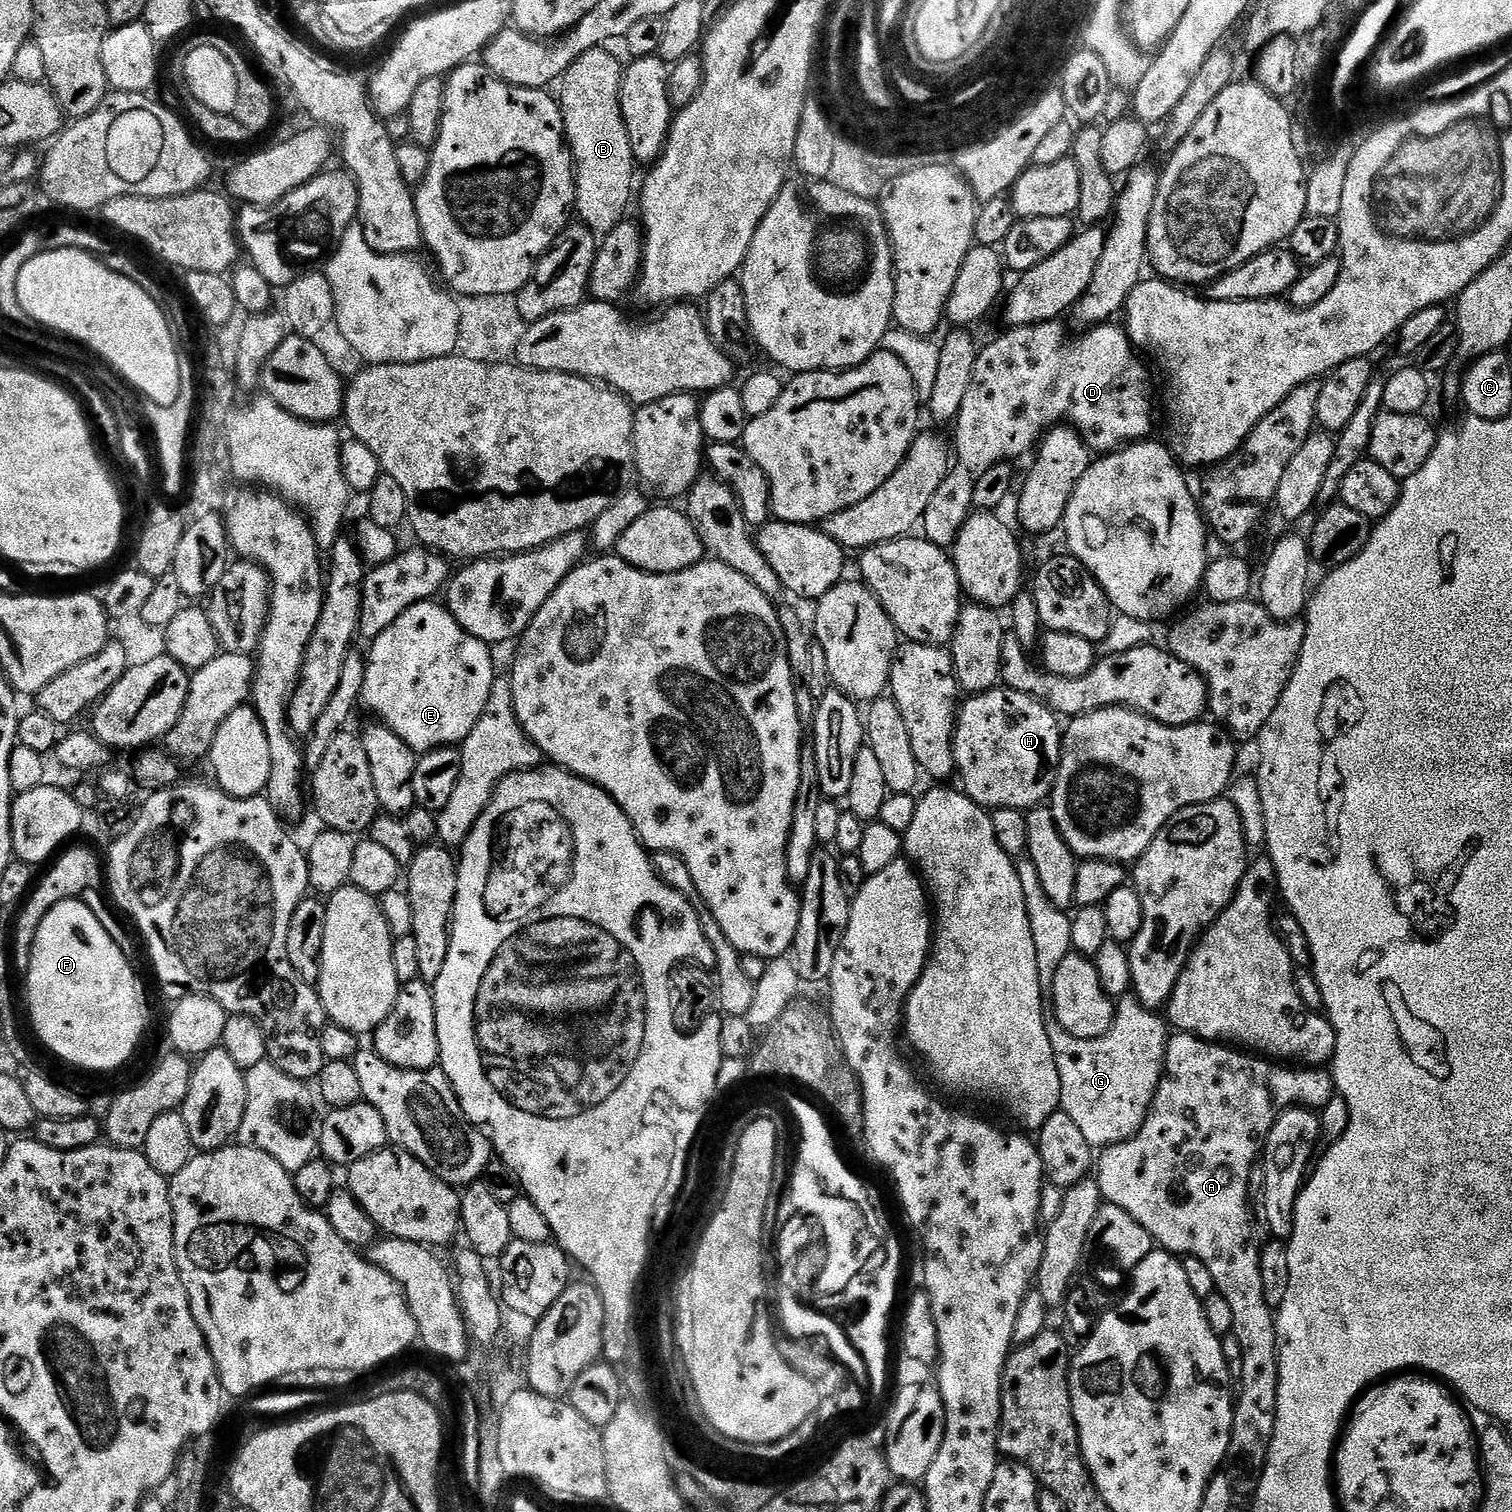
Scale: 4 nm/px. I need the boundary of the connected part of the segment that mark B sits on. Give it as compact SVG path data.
M607 47L595 48L582 58L575 60L570 70L564 73L562 83L559 85L558 103L560 113L564 119L564 135L568 141L568 147L574 161L574 175L576 177L576 202L575 215L583 225L591 228L596 234L603 234L614 230L629 215L628 203L633 203L632 187L637 187L636 171L638 165L634 158L634 150L630 146L630 134L626 130L626 122L622 118L622 106L620 105L620 83L624 77L624 68L616 56L608 53Z

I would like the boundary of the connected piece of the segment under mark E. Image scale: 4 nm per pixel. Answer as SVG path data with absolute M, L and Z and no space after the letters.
M421 600L419 604L410 606L410 610L406 610L402 613L389 628L382 630L382 634L378 634L374 637L371 641L372 649L366 652L366 682L362 686L362 694L360 695L363 707L368 707L369 710L376 715L373 717L375 717L379 723L384 724L390 730L394 730L394 734L398 734L398 738L402 738L402 742L406 742L406 746L410 746L413 752L417 754L423 754L435 748L447 748L449 746L459 746L463 744L464 739L470 734L470 730L474 730L478 718L482 718L482 710L486 710L486 702L490 702L490 690L494 686L494 682L498 679L496 664L492 661L493 649L489 647L489 645L483 644L478 638L471 636L470 633L451 616L443 603L436 603L440 602Z

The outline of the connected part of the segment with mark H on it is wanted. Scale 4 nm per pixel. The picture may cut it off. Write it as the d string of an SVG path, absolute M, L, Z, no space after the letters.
M997 686L980 695L969 695L961 703L956 717L956 736L953 738L956 755L956 772L975 804L985 810L997 808L1018 808L1031 810L1041 807L1051 797L1056 784L1056 767L1060 764L1062 724L1047 704L1015 692L1012 688Z

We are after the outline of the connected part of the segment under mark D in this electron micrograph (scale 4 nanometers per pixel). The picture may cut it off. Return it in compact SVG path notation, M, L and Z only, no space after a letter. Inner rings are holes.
M1047 320L1021 328L1009 327L1004 330L1008 332L977 351L974 378L970 378L962 410L958 410L954 421L954 459L946 478L942 478L942 486L938 486L934 498L930 498L930 506L926 506L922 521L923 535L933 544L951 546L956 543L956 536L974 511L974 486L978 486L978 478L982 478L990 466L1016 462L1019 456L1026 455L1028 451L1031 453L1051 428L1067 422L1079 432L1084 445L1093 454L1115 452L1151 437L1148 435L1152 432L1152 384L1137 349L1128 339L1127 331L1116 322L1098 324L1081 331L1084 333L1077 340L1067 344L1062 325L1060 320Z

